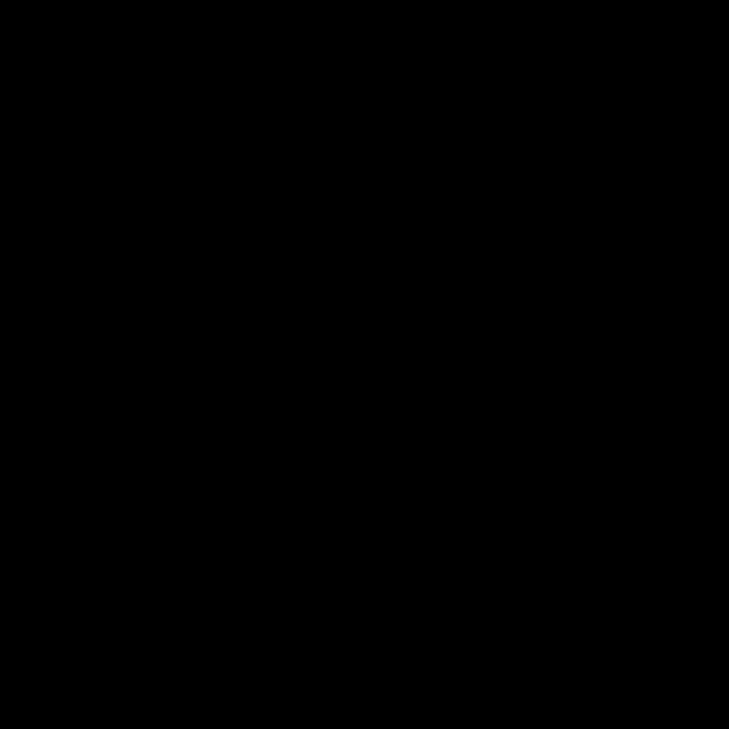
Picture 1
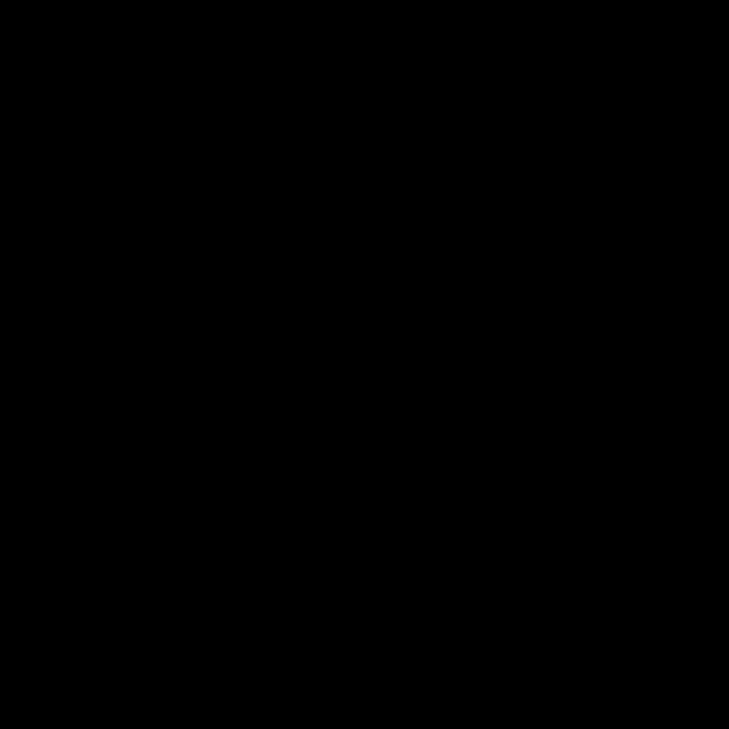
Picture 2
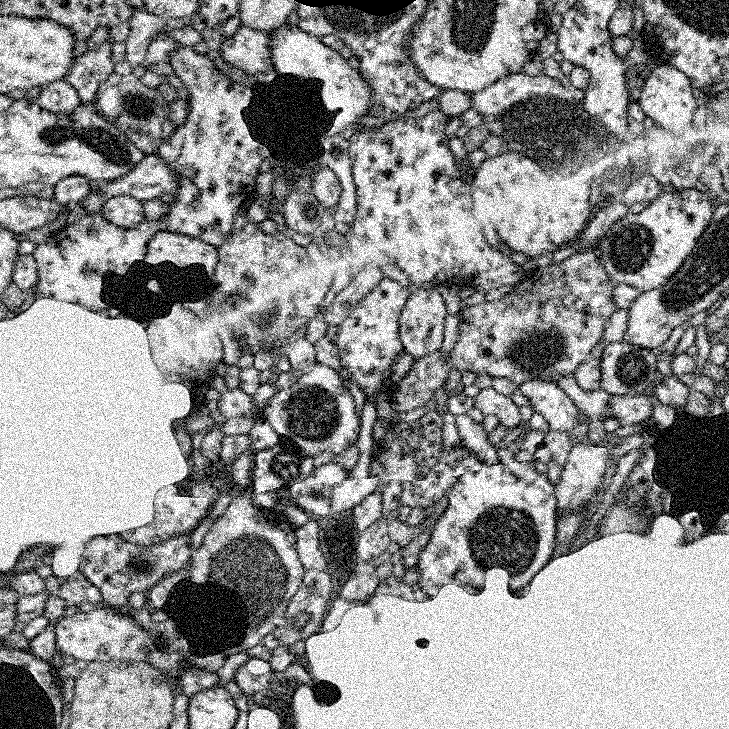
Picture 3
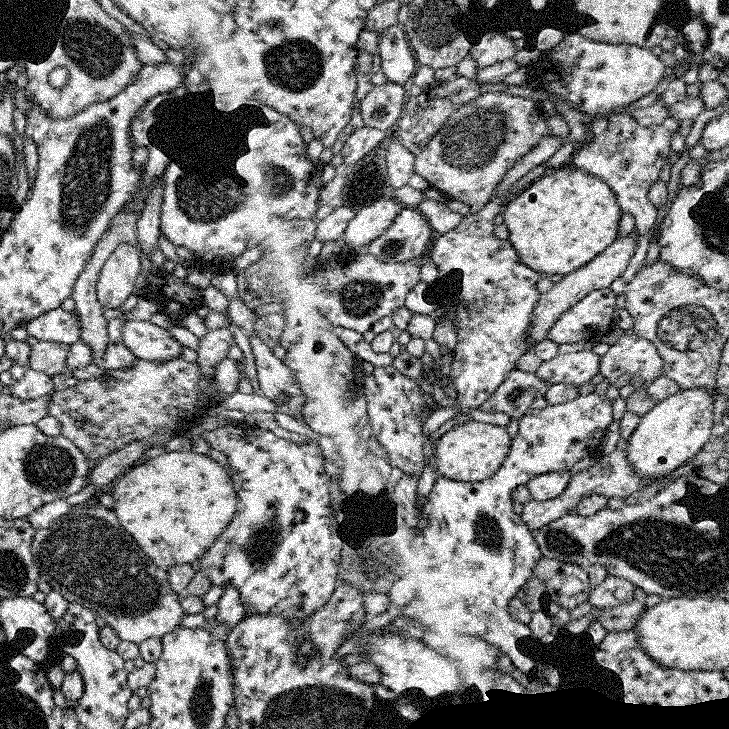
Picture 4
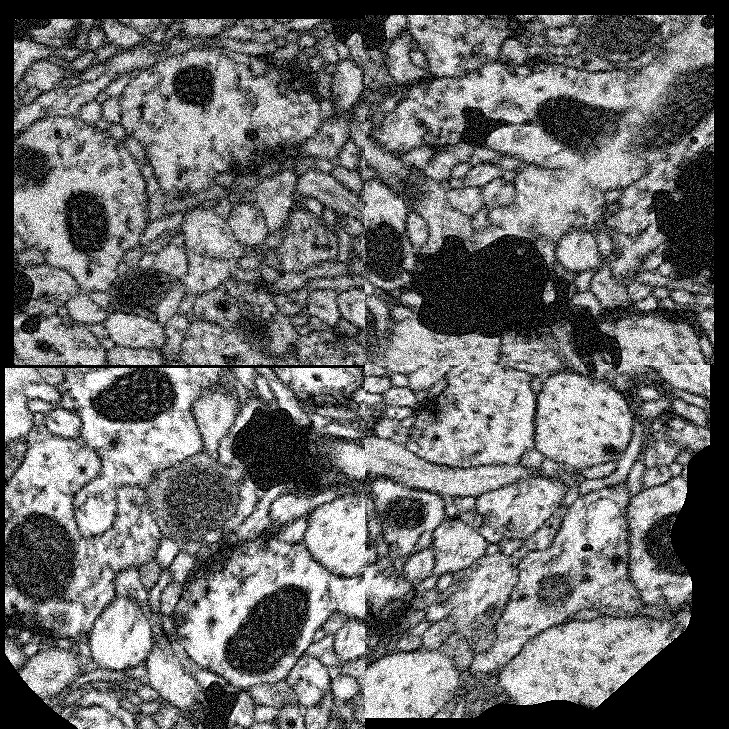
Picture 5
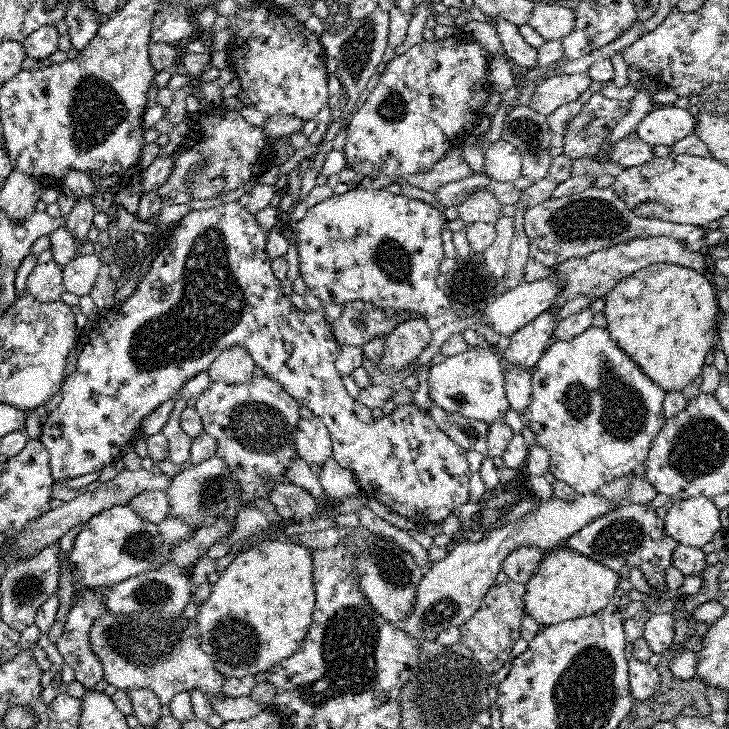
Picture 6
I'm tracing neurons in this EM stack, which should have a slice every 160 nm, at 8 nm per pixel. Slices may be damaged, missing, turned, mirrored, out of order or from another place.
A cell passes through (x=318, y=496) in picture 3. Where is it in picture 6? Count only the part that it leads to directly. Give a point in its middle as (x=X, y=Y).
(x=526, y=344)

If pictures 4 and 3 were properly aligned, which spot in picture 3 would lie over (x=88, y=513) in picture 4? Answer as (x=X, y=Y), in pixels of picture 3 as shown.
(x=609, y=196)

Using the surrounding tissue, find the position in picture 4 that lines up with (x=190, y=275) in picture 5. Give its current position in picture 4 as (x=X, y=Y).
(x=388, y=137)

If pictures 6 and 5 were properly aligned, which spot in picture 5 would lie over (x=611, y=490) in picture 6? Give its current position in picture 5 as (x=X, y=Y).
(x=434, y=470)

